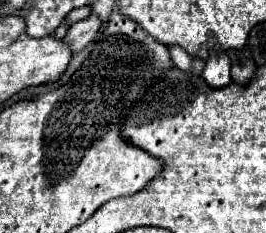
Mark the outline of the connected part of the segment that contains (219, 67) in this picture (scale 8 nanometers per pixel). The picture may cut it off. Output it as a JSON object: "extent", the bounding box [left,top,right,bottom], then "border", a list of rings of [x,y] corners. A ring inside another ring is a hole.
{"extent":[203,52,231,88],"border":[[[211,52],[203,70],[203,78],[213,88],[231,84],[231,60],[225,52]]]}

